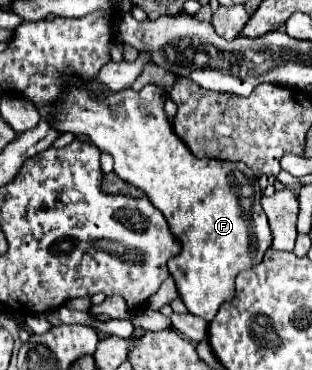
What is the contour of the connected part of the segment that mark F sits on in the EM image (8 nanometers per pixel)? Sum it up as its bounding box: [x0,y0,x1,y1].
[52,80,270,322]

